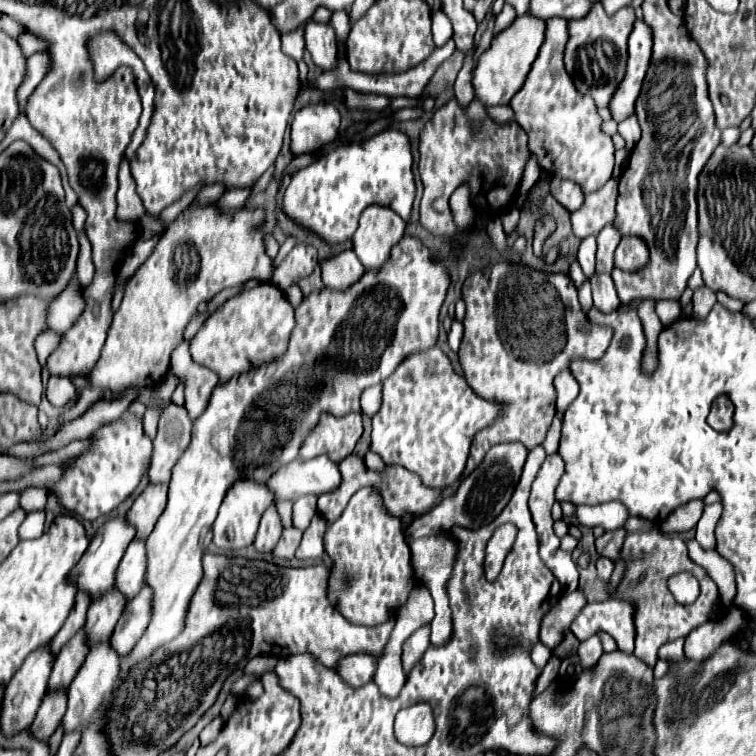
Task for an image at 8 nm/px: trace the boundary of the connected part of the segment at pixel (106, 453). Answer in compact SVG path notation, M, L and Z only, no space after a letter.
M125 412L119 420L97 430L95 444L73 462L69 462L65 476L55 486L51 486L51 490L59 496L61 504L69 512L93 522L117 508L139 486L143 474L151 464L151 454L153 440L145 436L141 420Z

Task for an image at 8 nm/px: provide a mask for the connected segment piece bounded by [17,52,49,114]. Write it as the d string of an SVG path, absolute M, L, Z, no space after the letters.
M39 52L39 54L33 54L27 58L27 74L25 74L23 84L17 88L17 100L19 100L21 114L25 114L27 98L31 96L31 92L35 90L39 80L47 74L47 68L49 68L49 54Z

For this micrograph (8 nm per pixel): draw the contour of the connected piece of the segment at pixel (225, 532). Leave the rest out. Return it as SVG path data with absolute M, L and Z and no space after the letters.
M239 478L231 484L231 488L227 490L227 496L219 508L219 516L213 522L213 542L219 548L245 548L249 544L253 544L255 540L255 532L261 520L261 514L273 504L273 496L267 490L265 484L249 480L249 478Z

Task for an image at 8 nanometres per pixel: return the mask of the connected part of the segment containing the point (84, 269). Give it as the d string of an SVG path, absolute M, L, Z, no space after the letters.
M85 232L79 234L79 244L81 244L81 250L79 250L79 258L77 258L77 278L81 284L89 284L95 268L91 262L91 244L89 244Z

